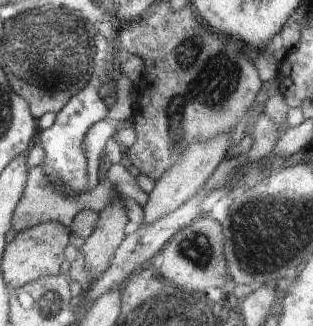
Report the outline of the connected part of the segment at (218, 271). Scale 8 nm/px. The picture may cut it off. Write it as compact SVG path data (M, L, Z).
M203 215L192 224L183 227L162 248L162 264L156 273L172 281L180 289L206 294L211 288L230 289L227 262L223 253L224 235L222 224L210 215Z

